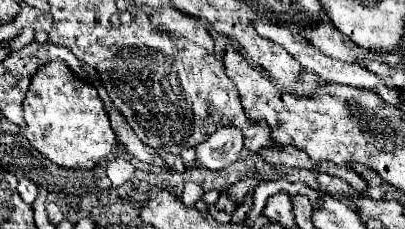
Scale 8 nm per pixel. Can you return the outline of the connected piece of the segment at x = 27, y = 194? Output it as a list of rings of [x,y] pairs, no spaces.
[[[19,179],[19,195],[25,203],[31,205],[37,199],[37,185],[33,185],[29,179]]]

